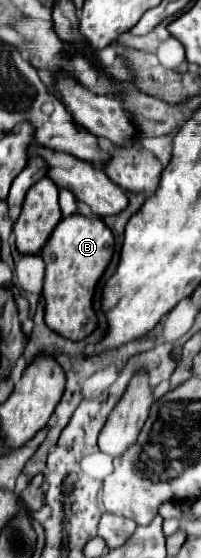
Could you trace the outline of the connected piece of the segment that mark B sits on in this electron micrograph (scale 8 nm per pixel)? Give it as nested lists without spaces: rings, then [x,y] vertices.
[[[72,213],[56,225],[50,239],[42,247],[42,259],[46,263],[44,289],[42,289],[42,297],[46,301],[44,319],[52,331],[62,333],[72,341],[80,341],[96,329],[92,295],[98,279],[102,277],[104,269],[112,259],[112,253],[114,253],[114,237],[102,219],[94,219],[82,213]]]

